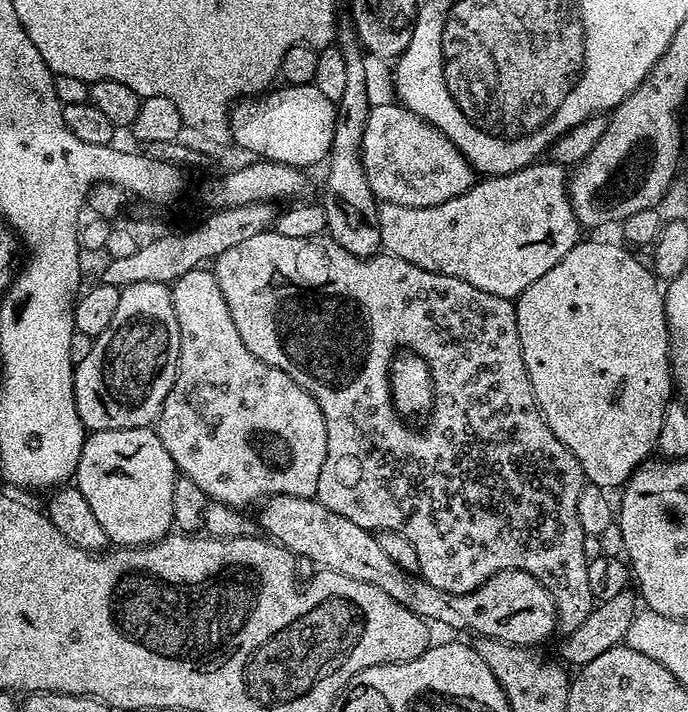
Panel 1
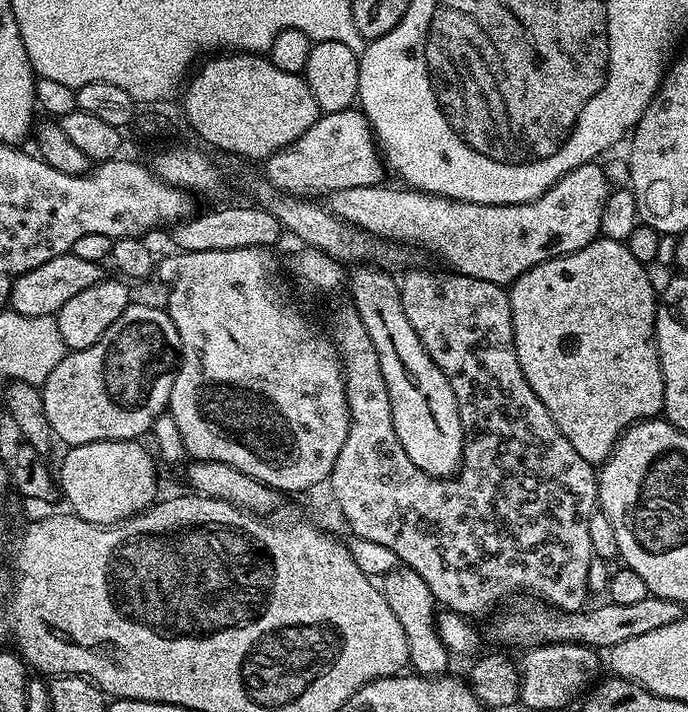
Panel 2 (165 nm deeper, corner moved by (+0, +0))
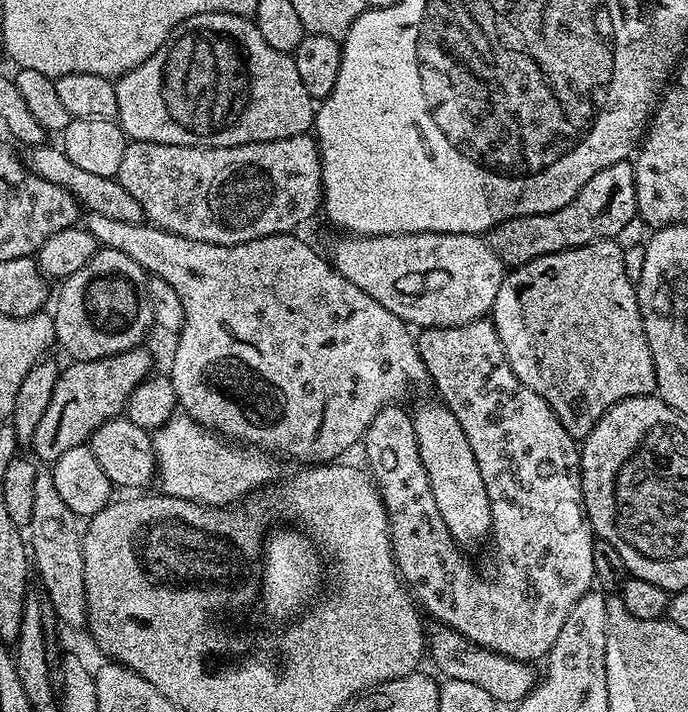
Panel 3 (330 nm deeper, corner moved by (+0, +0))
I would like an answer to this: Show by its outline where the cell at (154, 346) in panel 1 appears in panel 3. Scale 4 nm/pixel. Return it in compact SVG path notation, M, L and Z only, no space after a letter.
M137 346L101 360L69 363L69 368L65 367L61 371L54 386L54 398L50 398L50 406L46 406L42 422L38 422L38 430L34 430L31 455L40 462L54 462L62 458L66 450L87 445L98 426L107 420L117 419L127 409L130 394L134 394L136 387L153 375L152 356L146 349Z

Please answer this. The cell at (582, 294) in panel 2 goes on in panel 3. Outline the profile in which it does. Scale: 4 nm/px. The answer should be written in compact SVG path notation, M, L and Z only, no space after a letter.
M615 239L596 240L593 244L583 244L577 248L567 248L564 252L555 252L534 258L525 264L515 265L505 275L502 286L498 286L498 298L494 298L494 306L490 313L490 319L498 330L498 338L504 347L506 358L514 370L514 374L527 388L534 390L548 403L550 410L562 422L565 430L574 437L583 438L594 430L594 426L618 402L622 402L631 396L651 396L656 392L656 375L654 374L654 358L650 354L650 342L646 338L644 319L638 306L636 286L626 278L626 266L624 265L624 250L616 244Z

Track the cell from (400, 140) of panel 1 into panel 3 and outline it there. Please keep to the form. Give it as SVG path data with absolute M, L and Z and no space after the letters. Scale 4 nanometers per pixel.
M308 134L233 148L191 148L133 140L126 146L126 154L122 154L118 179L134 194L149 223L182 238L211 244L241 244L263 236L291 233L318 212L324 190L320 150Z

